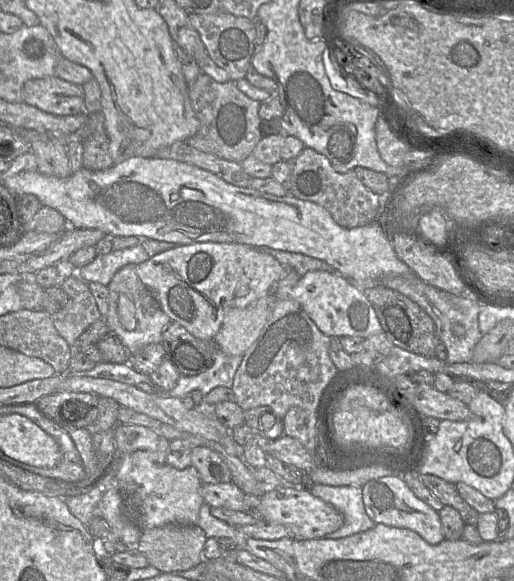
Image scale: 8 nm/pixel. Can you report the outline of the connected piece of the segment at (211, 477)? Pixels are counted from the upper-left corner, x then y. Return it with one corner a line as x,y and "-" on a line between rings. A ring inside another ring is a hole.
208,447
192,448
191,465
198,471
203,484
232,482
231,471
220,454

